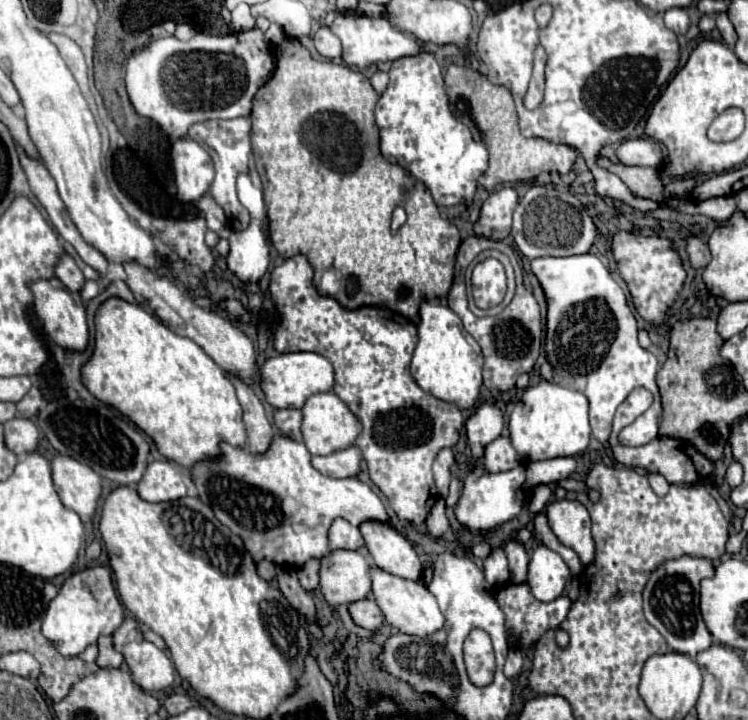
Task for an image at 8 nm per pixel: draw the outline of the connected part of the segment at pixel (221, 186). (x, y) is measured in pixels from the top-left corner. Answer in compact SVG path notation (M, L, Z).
M250 118L200 122L200 124L194 124L190 128L188 136L214 152L212 160L214 160L214 168L216 168L216 178L214 178L214 186L212 186L210 194L216 200L216 204L222 206L228 222L236 230L244 230L250 224L250 214L240 204L240 200L236 196L236 176L240 172L248 172L248 168L250 168L250 154L252 154L252 148L250 148Z

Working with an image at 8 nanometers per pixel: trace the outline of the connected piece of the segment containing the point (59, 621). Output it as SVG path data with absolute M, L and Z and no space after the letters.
M90 566L84 572L72 574L60 588L58 596L50 602L48 612L42 622L42 634L54 644L54 648L66 656L74 658L84 652L86 646L96 644L100 636L112 634L124 620L122 604L114 592L110 568Z

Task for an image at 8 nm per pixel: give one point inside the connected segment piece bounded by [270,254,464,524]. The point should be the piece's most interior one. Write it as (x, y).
(403, 428)

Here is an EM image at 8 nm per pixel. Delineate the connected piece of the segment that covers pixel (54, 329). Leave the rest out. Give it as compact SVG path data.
M40 278L28 284L34 294L34 312L44 322L44 328L50 338L54 338L62 348L68 350L84 350L88 344L88 324L86 324L86 308L78 292L70 292L58 278Z

